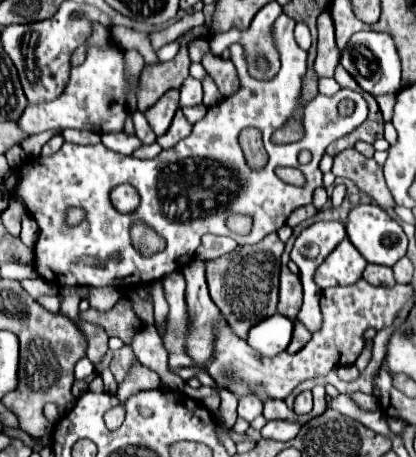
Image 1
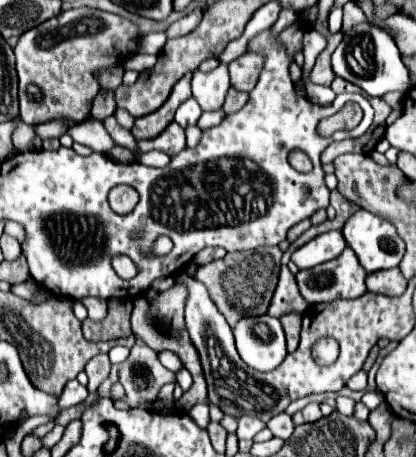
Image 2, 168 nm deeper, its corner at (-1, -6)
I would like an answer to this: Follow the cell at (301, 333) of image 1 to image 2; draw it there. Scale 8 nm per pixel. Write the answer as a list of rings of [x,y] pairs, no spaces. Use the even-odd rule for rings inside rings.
[[[285,314],[279,318],[283,324],[283,332],[287,338],[287,352],[293,352],[299,344],[299,332],[301,332],[301,314]]]

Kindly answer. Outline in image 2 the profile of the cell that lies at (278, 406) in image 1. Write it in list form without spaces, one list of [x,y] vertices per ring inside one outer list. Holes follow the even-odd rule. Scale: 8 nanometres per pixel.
[[[283,412],[283,414],[273,416],[273,418],[267,422],[267,428],[273,432],[273,436],[277,436],[277,438],[281,438],[281,440],[287,440],[287,438],[293,434],[295,424],[293,424],[291,416]]]

